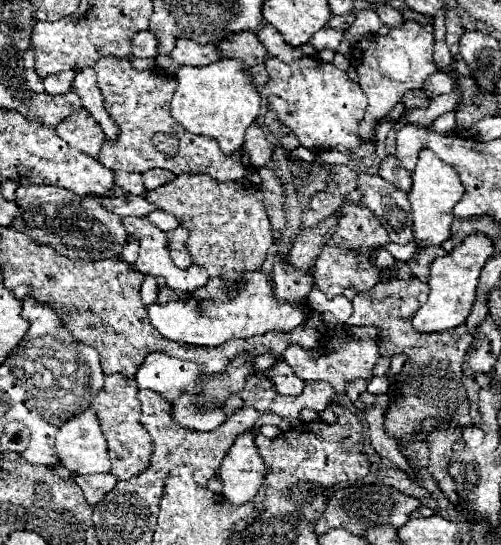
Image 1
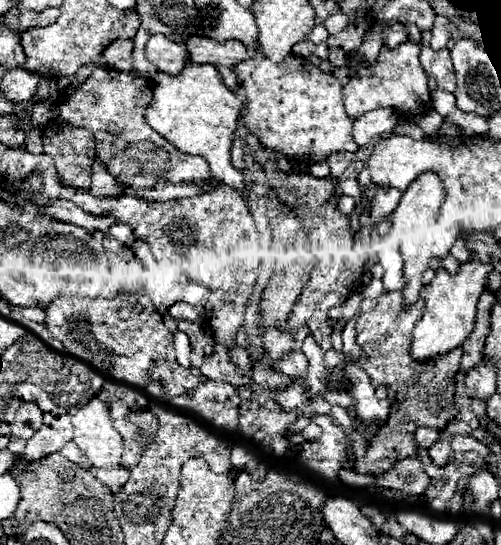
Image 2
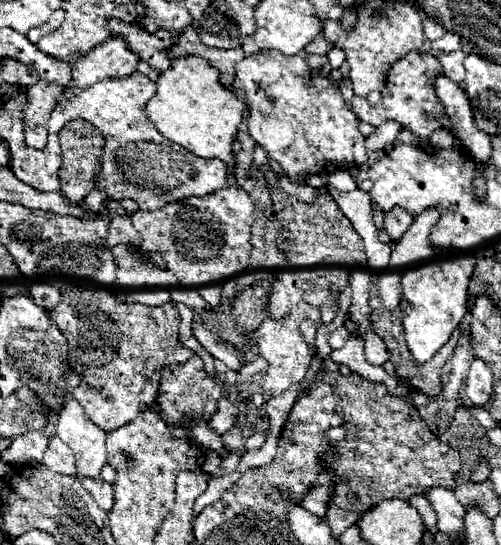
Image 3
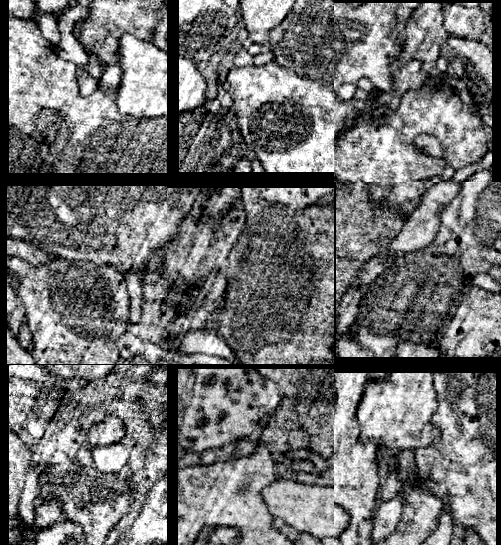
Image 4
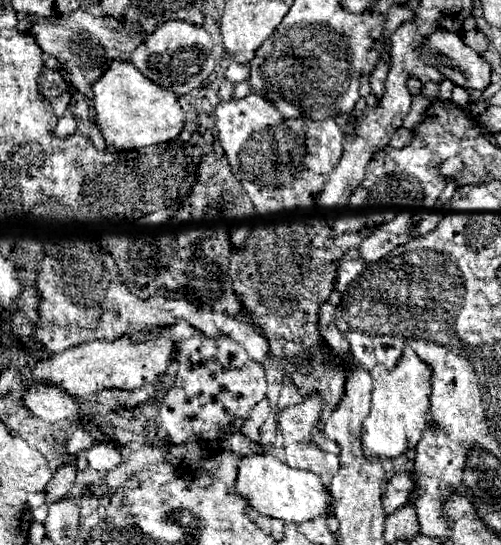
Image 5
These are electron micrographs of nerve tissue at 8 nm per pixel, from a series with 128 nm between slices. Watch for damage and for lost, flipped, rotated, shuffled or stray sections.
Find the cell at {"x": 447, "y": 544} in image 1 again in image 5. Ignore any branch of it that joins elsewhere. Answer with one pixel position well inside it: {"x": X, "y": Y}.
{"x": 273, "y": 489}

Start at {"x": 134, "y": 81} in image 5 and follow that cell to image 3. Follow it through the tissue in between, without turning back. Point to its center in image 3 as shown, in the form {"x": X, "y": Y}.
{"x": 191, "y": 106}

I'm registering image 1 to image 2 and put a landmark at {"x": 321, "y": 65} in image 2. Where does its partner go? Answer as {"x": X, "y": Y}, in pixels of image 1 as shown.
{"x": 331, "y": 60}

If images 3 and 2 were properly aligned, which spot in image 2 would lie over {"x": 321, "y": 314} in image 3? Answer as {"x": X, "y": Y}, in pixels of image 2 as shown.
{"x": 322, "y": 348}

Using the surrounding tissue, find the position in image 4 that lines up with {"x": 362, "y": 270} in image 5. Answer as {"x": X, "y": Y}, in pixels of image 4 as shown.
{"x": 363, "y": 283}

